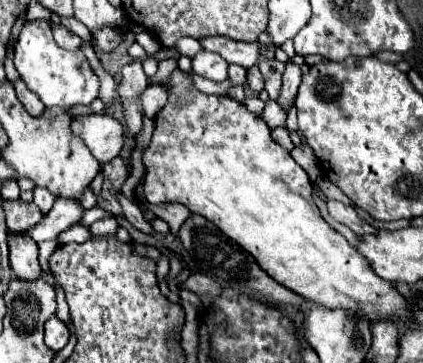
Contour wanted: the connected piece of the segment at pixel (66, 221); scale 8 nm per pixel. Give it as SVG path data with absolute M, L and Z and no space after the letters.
M56 199L50 213L44 215L36 227L26 231L26 235L32 237L36 243L56 239L62 231L66 231L68 227L78 223L82 219L82 213L84 211L82 211L80 203L76 203L72 199Z

